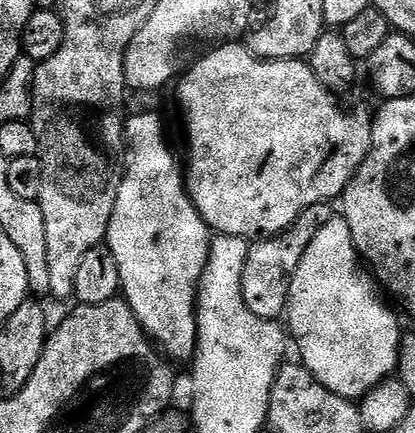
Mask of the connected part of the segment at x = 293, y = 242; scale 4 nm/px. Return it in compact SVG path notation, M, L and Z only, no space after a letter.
M328 202L310 206L285 232L249 243L246 266L242 266L242 298L250 314L258 314L258 318L263 320L279 321L287 313L288 291L294 270L298 270L298 262L302 262L302 254L306 254L306 246L310 246L314 234L332 220L332 208Z

